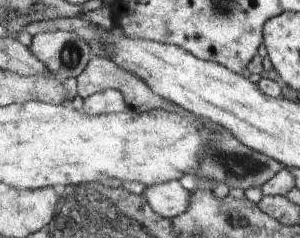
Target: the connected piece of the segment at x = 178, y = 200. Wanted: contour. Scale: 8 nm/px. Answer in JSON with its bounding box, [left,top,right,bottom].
[141,180,192,219]

